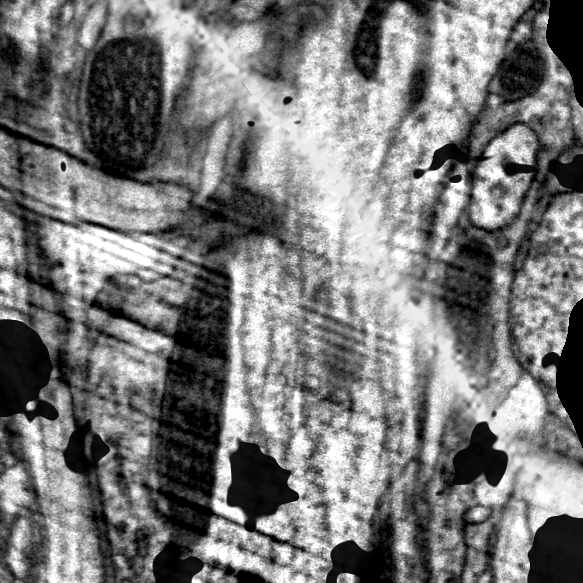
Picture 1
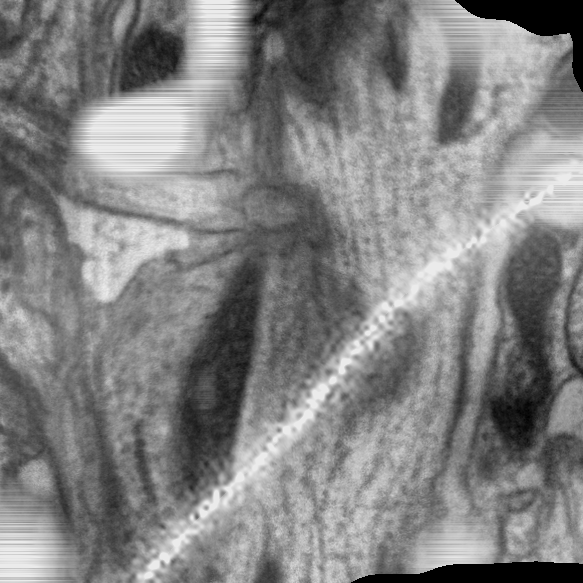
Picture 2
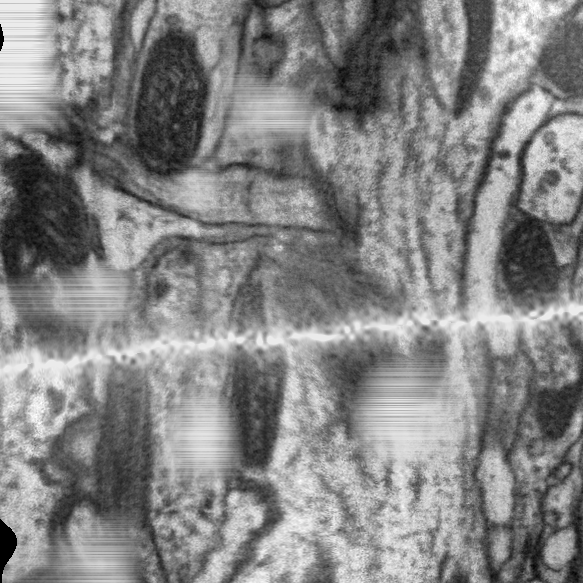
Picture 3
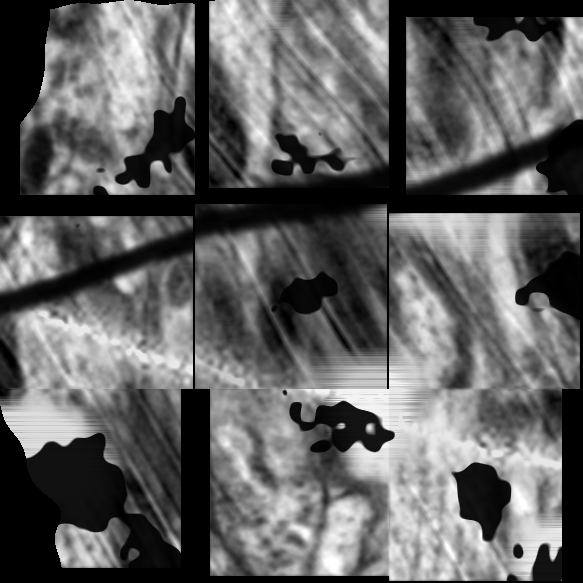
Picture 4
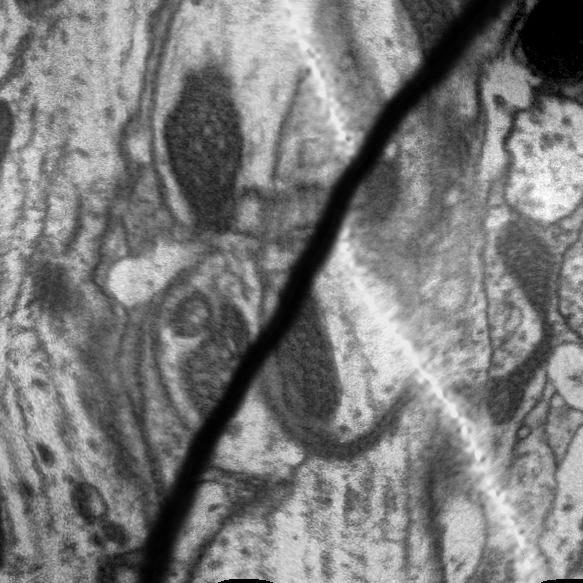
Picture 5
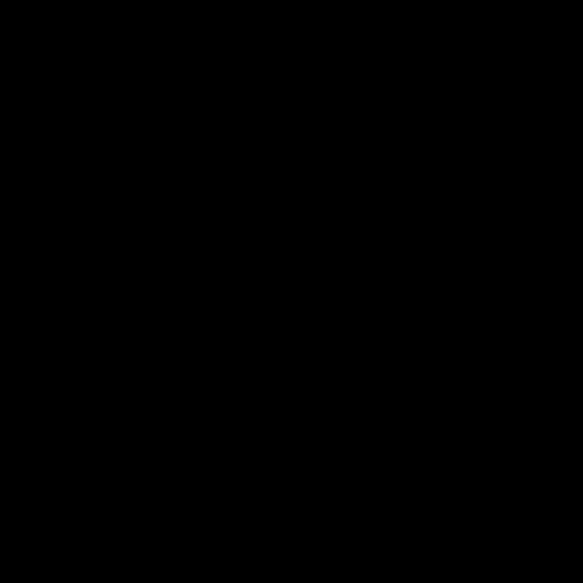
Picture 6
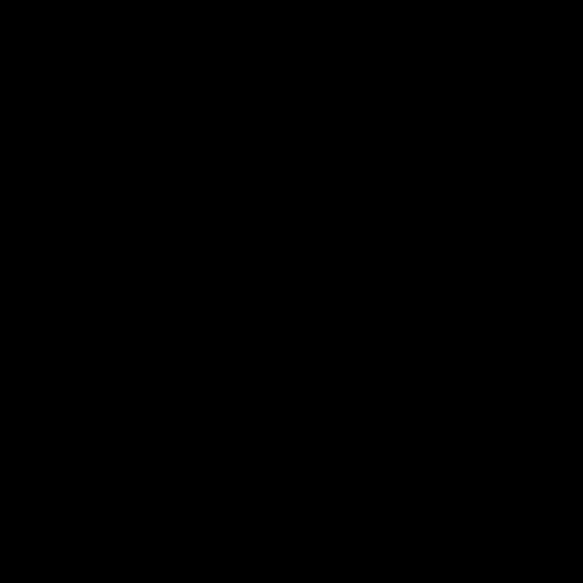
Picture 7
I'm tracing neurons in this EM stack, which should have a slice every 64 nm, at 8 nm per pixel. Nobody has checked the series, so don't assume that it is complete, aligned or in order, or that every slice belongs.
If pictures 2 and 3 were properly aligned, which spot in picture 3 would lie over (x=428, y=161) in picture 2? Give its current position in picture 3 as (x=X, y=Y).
(x=439, y=135)

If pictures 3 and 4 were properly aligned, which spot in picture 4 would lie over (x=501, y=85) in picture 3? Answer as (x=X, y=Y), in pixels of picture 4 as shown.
(x=572, y=97)

